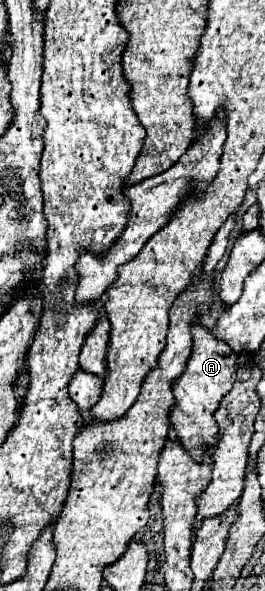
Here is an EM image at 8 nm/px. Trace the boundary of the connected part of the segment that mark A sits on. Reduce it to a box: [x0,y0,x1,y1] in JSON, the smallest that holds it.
[171,324,237,462]

